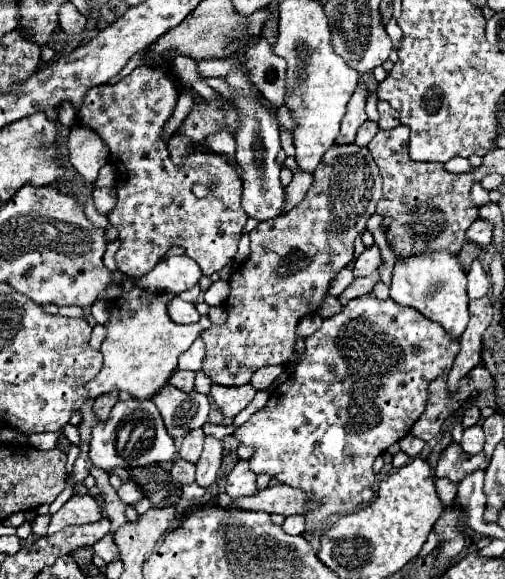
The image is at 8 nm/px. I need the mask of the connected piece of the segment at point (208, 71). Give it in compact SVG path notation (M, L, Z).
M212 59L212 61L198 61L198 71L204 77L220 77L224 71L228 71L228 63L224 59Z

